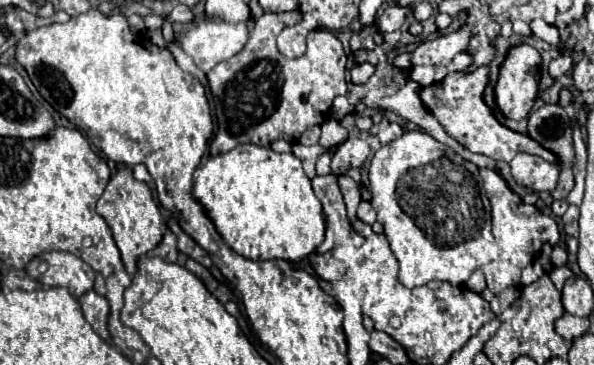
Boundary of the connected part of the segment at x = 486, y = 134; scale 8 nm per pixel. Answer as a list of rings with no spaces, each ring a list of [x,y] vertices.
[[[478,67],[470,73],[450,73],[442,81],[422,87],[420,99],[434,113],[434,117],[442,123],[446,133],[450,137],[454,137],[460,145],[470,149],[472,153],[482,153],[494,161],[506,161],[506,163],[510,163],[514,159],[514,155],[518,155],[518,153],[530,153],[530,155],[542,157],[550,165],[560,167],[556,153],[542,147],[530,135],[512,131],[496,119],[496,115],[484,101],[484,89],[486,89],[488,81],[490,81],[490,67]]]

